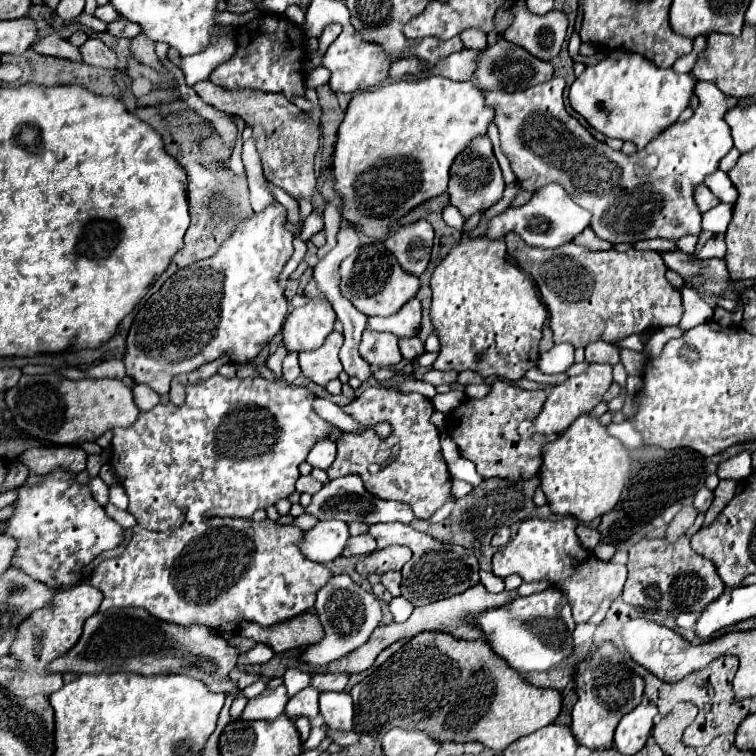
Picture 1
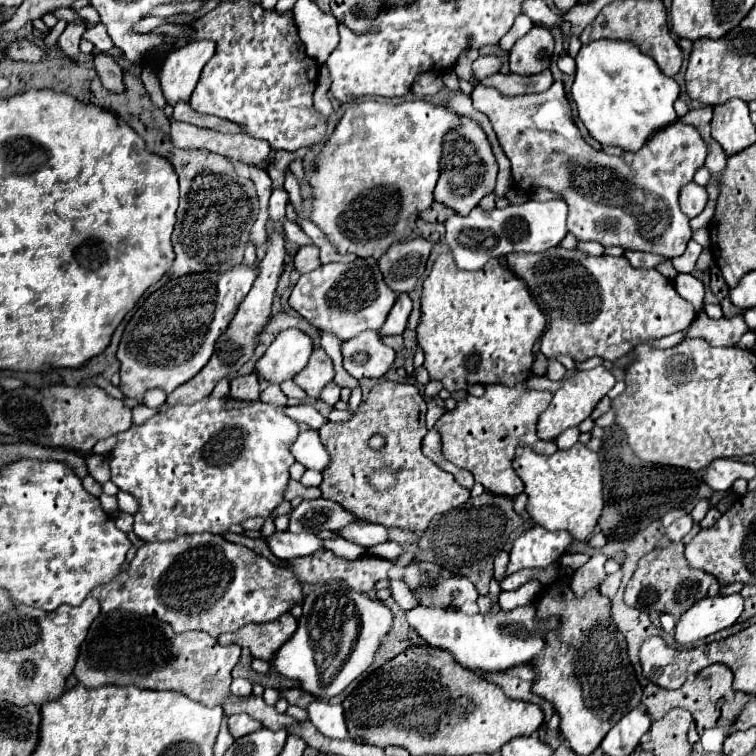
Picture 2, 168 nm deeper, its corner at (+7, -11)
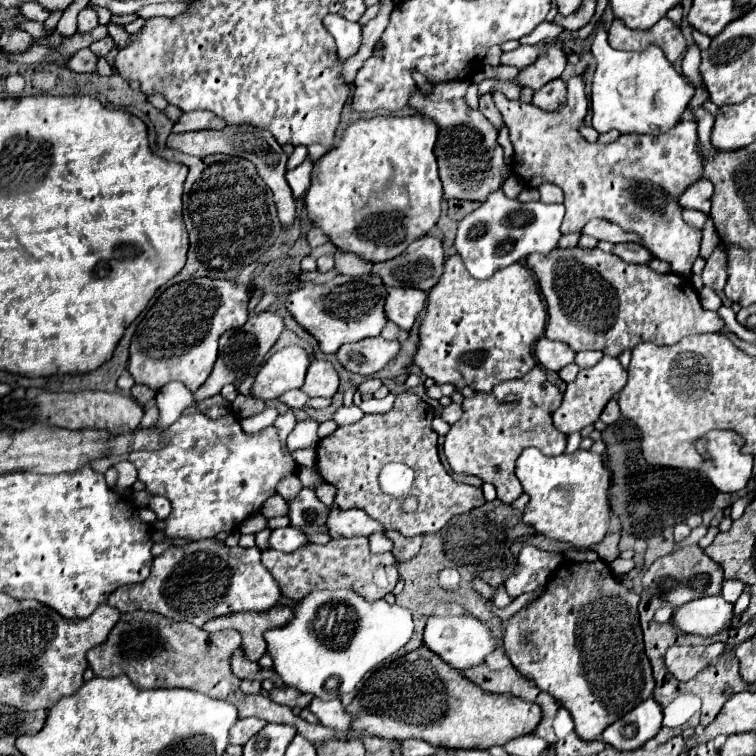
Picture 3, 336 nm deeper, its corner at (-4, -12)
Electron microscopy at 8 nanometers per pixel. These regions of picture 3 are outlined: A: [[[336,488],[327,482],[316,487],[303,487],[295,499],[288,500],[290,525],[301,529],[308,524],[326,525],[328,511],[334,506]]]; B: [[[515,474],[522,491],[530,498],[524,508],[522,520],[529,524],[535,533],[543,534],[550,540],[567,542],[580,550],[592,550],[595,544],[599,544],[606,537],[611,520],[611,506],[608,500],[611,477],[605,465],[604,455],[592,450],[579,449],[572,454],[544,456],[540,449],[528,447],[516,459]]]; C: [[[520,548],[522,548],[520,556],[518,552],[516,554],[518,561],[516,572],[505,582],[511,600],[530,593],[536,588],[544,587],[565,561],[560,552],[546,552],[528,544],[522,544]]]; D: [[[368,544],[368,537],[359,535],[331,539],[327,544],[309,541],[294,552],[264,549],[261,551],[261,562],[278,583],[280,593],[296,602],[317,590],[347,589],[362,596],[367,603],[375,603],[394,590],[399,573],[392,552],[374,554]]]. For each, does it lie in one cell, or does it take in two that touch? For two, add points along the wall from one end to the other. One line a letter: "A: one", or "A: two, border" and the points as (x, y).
A: two, border (315, 487), (315, 495), (326, 506), (330, 507)
B: one
C: one
D: one

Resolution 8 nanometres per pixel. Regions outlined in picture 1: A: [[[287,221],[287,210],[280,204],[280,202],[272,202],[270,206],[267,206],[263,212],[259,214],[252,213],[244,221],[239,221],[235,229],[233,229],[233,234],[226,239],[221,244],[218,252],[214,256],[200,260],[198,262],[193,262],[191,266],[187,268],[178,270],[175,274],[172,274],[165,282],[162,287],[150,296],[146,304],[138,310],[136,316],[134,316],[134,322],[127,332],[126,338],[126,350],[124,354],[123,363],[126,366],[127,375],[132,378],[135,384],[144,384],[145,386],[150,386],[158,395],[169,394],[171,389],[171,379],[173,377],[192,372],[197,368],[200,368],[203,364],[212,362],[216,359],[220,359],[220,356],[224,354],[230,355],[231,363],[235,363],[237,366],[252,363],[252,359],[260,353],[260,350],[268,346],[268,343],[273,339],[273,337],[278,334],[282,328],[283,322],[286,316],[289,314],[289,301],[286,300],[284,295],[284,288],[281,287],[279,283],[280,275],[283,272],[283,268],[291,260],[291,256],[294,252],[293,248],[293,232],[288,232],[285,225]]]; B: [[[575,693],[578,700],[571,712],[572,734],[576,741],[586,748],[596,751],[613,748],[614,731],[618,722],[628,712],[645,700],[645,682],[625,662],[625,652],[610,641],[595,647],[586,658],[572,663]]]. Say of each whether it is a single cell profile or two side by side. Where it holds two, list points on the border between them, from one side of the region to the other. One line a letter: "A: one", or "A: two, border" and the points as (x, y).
A: one
B: one

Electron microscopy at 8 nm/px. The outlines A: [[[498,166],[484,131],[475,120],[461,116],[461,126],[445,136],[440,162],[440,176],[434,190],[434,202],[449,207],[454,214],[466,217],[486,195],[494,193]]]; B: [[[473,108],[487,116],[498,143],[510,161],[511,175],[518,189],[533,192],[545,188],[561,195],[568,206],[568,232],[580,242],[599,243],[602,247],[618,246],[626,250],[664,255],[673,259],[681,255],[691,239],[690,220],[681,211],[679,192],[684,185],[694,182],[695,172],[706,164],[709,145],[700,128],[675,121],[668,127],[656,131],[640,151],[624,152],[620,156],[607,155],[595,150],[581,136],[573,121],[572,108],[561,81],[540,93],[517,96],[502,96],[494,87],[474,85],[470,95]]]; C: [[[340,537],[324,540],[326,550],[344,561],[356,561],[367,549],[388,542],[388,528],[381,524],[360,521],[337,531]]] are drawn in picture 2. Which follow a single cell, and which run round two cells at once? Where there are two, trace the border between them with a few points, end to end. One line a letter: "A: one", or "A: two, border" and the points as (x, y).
A: one
B: one
C: two, border (340, 537), (342, 536), (366, 550)

